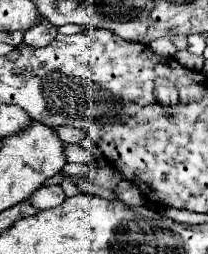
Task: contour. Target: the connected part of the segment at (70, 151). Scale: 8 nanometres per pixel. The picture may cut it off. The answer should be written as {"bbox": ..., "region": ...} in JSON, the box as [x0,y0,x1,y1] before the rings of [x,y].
{"bbox":[66,145,98,171],"region":[[[66,145],[66,159],[70,161],[70,163],[84,163],[84,165],[88,165],[92,171],[98,167],[96,163],[94,163],[94,157],[90,157],[86,151],[84,151],[84,147],[82,145]]]}

